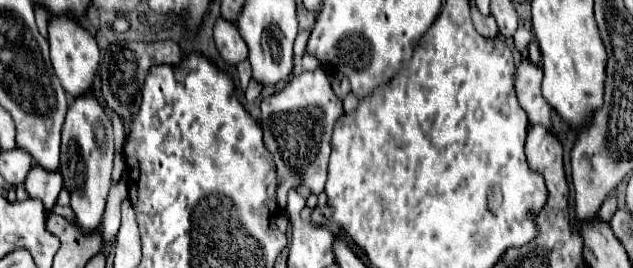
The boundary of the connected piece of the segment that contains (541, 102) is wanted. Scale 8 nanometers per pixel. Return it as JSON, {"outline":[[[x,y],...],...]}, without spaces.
{"outline":[[[521,60],[517,66],[517,94],[521,108],[529,114],[529,120],[533,124],[545,124],[551,128],[551,106],[541,94],[541,80],[543,72],[539,66],[533,66],[529,60]]]}

